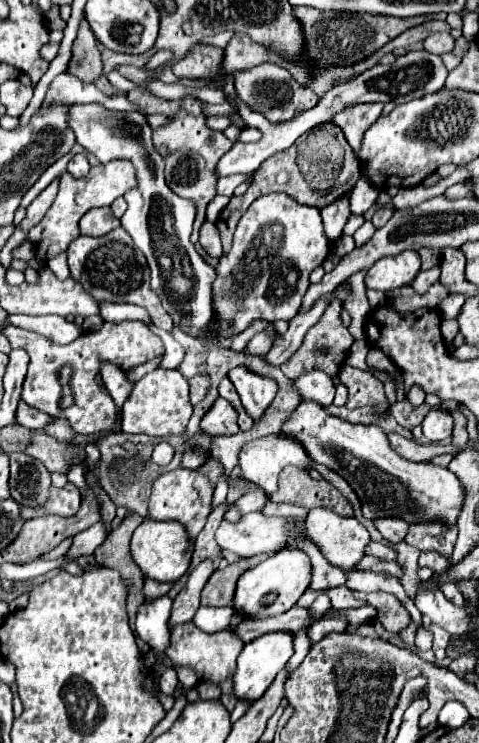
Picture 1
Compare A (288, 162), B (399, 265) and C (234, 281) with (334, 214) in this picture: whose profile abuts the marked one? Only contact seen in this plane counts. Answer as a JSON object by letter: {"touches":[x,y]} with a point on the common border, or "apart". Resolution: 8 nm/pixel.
{"A":{"touches":[334,200]},"B":"apart","C":{"touches":[324,228]}}

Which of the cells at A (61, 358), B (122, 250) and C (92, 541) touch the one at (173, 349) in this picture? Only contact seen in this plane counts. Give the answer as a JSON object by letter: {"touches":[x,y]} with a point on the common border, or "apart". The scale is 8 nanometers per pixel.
{"A":{"touches":[159,337]},"B":{"touches":[159,327]},"C":"apart"}

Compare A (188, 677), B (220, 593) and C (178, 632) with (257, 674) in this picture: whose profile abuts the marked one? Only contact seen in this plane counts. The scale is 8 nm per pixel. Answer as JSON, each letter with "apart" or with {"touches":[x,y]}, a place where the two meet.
{"A":"apart","B":"apart","C":{"touches":[236,661]}}

